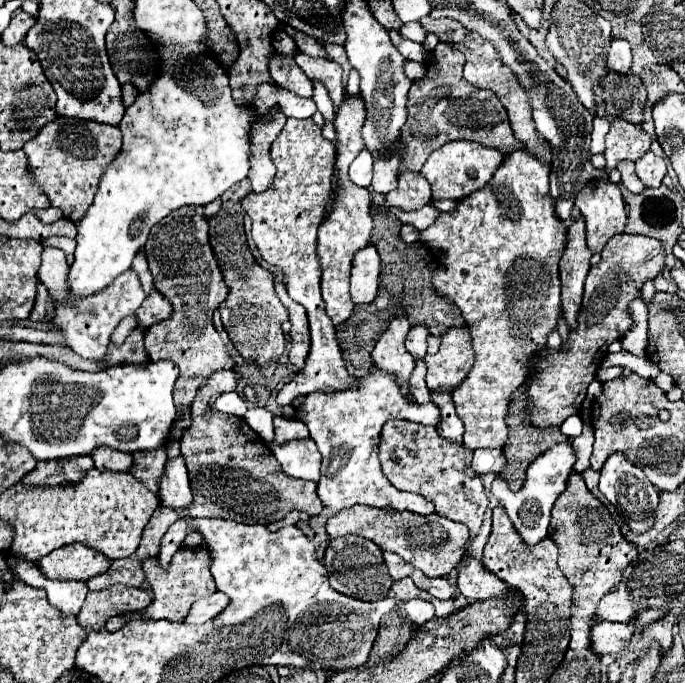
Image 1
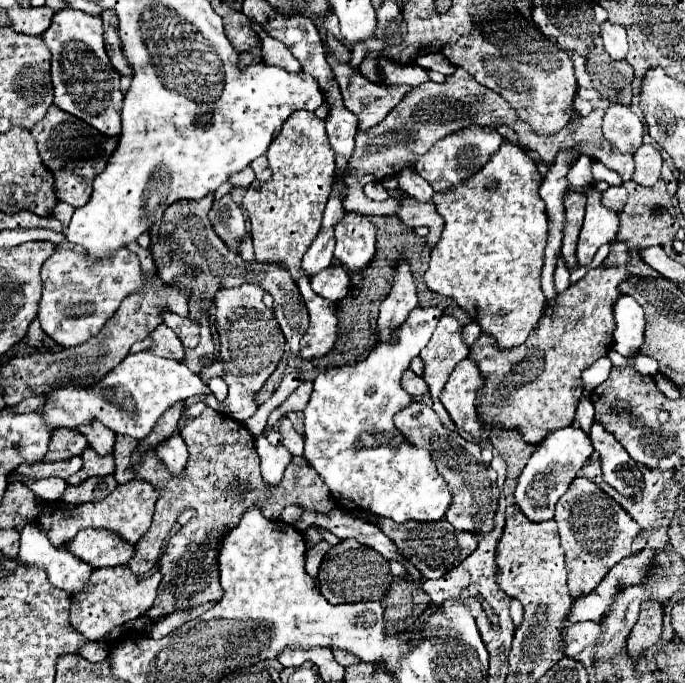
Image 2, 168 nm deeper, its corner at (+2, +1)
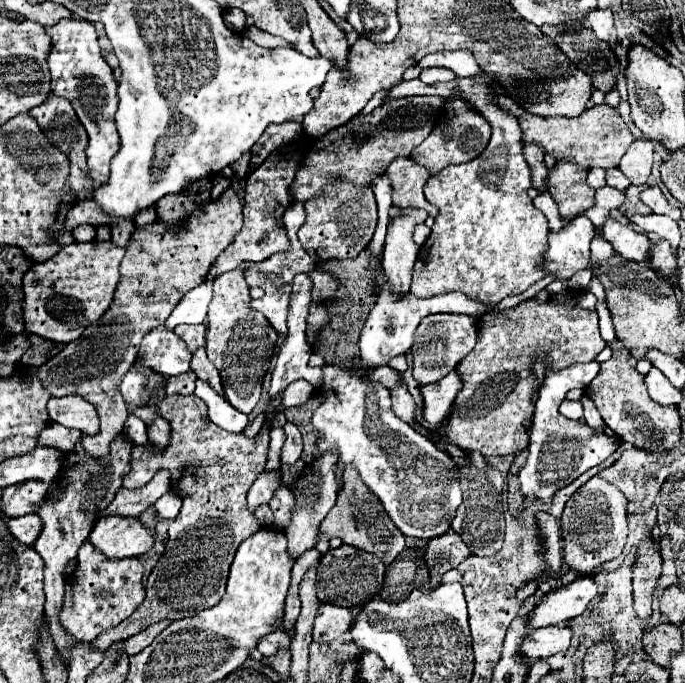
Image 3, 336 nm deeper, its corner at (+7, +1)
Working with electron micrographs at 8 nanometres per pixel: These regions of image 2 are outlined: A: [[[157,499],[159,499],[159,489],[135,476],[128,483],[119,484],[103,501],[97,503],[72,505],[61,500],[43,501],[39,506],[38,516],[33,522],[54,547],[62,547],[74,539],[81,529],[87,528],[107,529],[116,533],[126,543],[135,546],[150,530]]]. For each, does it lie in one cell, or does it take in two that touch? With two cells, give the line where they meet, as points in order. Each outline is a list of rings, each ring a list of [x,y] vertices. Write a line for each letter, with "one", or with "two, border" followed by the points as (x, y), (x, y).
A: one

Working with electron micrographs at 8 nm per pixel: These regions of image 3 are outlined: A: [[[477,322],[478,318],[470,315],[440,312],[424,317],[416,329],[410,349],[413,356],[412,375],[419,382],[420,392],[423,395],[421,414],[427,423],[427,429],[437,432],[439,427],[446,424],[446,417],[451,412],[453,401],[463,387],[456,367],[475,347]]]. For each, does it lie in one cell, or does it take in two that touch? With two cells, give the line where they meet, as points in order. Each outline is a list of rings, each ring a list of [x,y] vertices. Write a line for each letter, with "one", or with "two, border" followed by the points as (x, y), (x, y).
A: two, border (455, 370), (438, 380), (420, 386)

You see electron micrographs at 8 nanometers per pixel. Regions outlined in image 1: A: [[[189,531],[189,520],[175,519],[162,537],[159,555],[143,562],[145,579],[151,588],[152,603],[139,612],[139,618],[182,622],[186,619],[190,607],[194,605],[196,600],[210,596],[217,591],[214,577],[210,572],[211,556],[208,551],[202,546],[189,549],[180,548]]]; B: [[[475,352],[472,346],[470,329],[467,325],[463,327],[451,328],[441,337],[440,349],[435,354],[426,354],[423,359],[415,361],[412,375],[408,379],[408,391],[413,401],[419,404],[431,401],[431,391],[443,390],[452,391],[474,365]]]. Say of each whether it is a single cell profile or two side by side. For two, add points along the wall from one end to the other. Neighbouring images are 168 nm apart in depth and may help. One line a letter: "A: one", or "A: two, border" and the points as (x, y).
A: two, border (181, 549), (178, 549), (173, 554), (169, 566), (164, 570), (160, 567), (157, 557)
B: two, border (423, 359), (426, 368), (425, 384), (431, 390)

